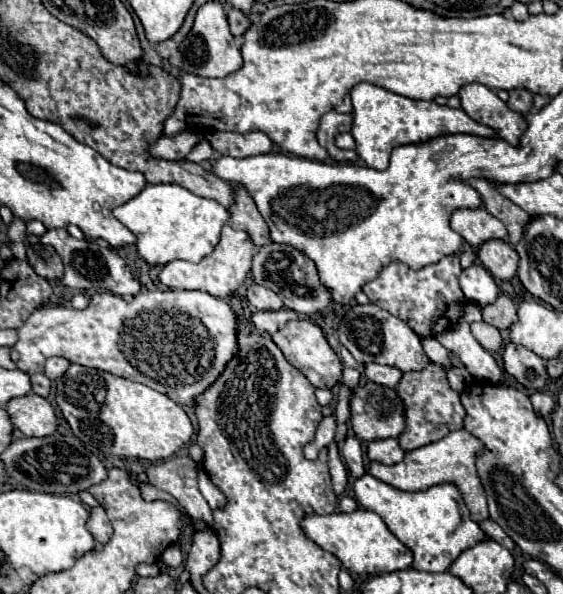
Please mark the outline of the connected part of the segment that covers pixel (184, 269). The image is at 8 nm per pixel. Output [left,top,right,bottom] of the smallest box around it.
[159,225,255,299]

